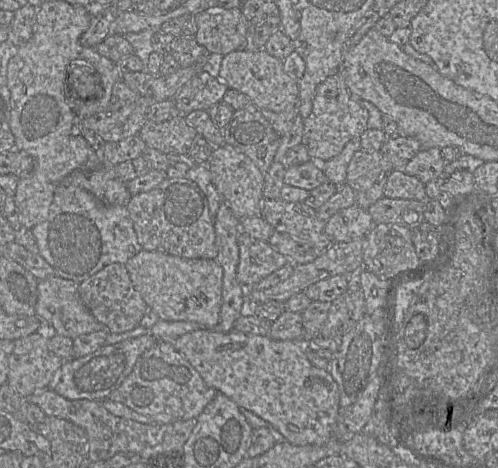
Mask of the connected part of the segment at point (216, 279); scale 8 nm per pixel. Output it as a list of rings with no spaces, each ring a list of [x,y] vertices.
[[[142,249],[125,266],[134,288],[161,320],[197,322],[205,329],[219,323],[223,268],[216,259],[189,259]]]

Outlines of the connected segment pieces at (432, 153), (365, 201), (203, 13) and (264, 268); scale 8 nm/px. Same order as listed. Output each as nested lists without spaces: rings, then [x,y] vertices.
[[[422,148],[402,170],[426,184],[443,172],[445,164],[439,148]]]
[[[357,150],[349,162],[346,184],[354,191],[356,204],[368,210],[384,197],[384,186],[394,170],[380,151]]]
[[[240,8],[202,9],[194,14],[196,41],[210,54],[226,55],[244,49],[247,43],[247,22]]]
[[[246,232],[239,233],[237,243],[237,279],[242,286],[255,284],[290,262],[268,242],[256,239]]]

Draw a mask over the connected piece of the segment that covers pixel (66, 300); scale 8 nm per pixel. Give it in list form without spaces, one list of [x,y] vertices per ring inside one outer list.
[[[58,275],[39,280],[38,299],[35,307],[36,315],[42,320],[50,333],[69,337],[72,340],[76,337],[108,328],[100,323],[86,308],[80,299],[78,285],[76,282],[62,278]]]

